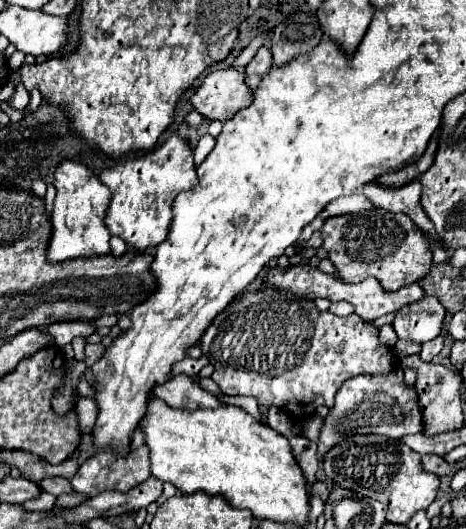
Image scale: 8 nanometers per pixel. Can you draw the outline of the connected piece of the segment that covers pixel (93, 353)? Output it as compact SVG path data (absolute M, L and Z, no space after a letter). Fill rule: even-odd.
M86 345L86 365L94 365L104 353L104 345Z

